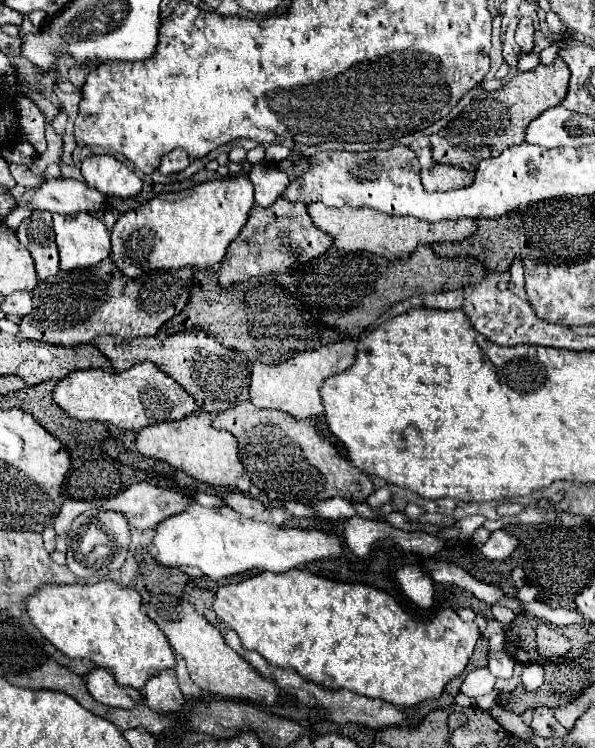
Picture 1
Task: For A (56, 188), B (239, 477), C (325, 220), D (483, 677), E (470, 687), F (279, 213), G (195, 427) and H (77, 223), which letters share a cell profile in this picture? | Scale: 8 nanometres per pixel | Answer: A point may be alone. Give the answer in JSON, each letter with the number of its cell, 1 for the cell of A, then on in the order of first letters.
{"A":1,"B":2,"C":3,"D":4,"E":4,"F":5,"G":2,"H":6}

